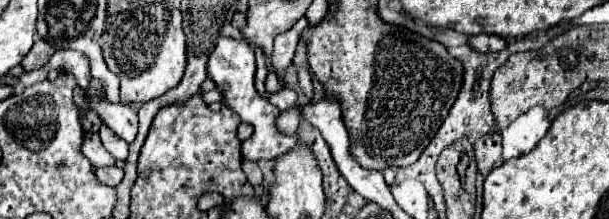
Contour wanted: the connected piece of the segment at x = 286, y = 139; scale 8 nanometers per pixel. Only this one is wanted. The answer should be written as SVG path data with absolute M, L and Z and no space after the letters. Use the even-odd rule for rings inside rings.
M220 38L216 48L212 50L208 64L206 64L208 78L214 80L216 88L224 96L224 104L240 116L240 120L250 122L254 126L254 134L242 142L242 156L246 160L274 160L276 154L282 154L282 150L290 150L296 142L295 136L285 136L276 128L276 118L280 116L280 110L272 106L266 98L262 98L254 88L254 72L256 72L256 60L254 60L254 48L246 40L238 42L234 38Z

